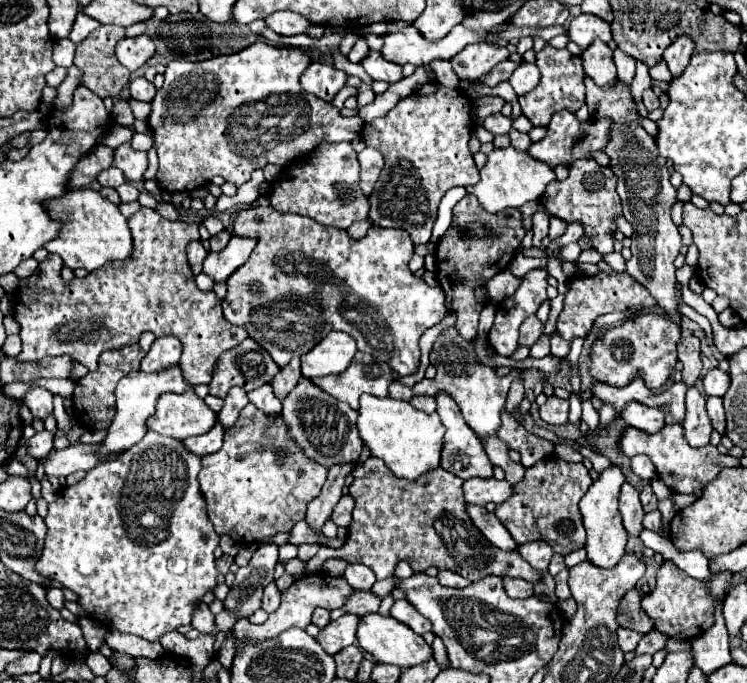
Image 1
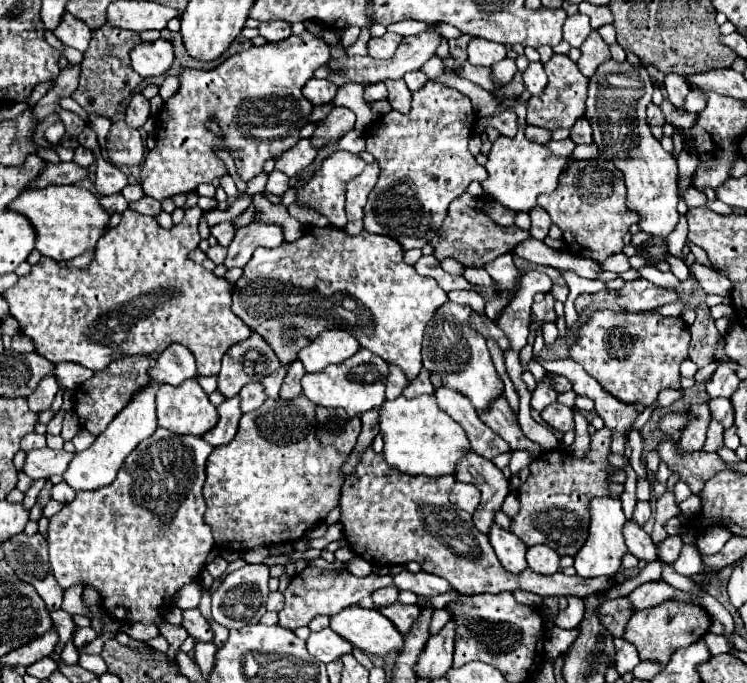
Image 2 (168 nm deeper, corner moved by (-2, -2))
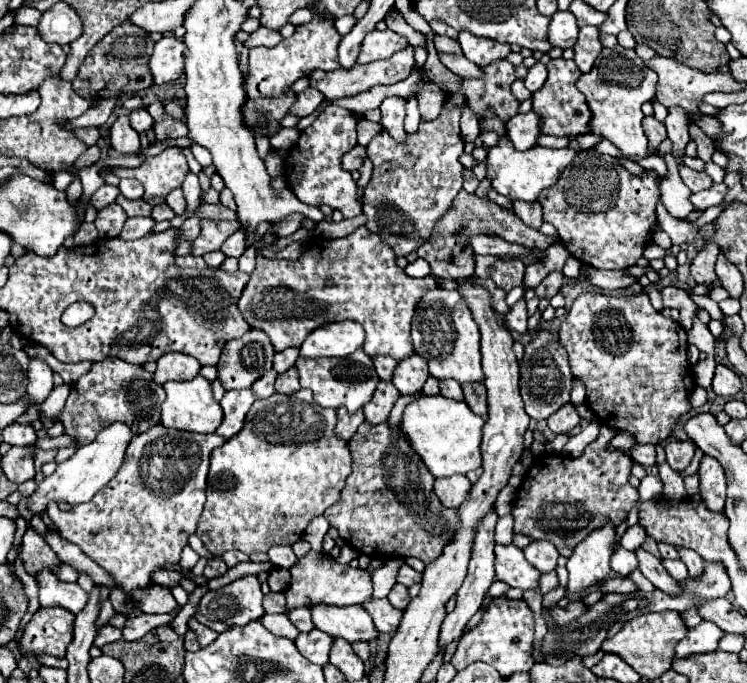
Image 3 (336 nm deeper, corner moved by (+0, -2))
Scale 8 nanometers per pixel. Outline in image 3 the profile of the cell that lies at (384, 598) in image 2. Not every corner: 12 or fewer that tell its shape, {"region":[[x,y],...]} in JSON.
{"region":[[395,584],[387,600],[405,610],[411,598],[407,588]]}

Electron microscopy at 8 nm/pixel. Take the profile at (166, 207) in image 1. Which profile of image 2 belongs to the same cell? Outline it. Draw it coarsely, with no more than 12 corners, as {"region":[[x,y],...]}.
{"region":[[143,196],[129,204],[131,210],[155,216],[161,212],[161,202]]}

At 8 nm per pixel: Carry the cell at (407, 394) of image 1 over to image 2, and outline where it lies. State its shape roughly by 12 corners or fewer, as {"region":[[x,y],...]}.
{"region":[[389,366],[387,400],[401,396],[407,378],[399,366]]}

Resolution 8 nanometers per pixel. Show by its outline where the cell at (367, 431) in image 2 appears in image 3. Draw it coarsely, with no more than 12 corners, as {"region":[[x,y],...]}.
{"region":[[379,382],[373,400],[363,406],[365,422],[385,422],[401,394]]}

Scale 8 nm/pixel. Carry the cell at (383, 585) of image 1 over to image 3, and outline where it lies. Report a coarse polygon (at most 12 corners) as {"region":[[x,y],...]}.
{"region":[[403,564],[397,582],[405,586],[421,582],[421,572]]}

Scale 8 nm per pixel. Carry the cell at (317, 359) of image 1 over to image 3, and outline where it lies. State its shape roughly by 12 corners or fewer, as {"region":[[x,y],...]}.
{"region":[[357,322],[327,324],[301,344],[303,358],[349,356],[365,340]]}

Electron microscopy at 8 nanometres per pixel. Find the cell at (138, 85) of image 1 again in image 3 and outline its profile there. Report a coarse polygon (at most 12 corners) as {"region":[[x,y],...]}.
{"region":[[145,108],[129,114],[134,130],[139,134],[151,128],[153,118]]}

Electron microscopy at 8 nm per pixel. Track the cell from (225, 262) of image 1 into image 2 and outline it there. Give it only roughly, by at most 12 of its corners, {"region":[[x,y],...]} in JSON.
{"region":[[251,222],[237,230],[225,266],[243,268],[257,246],[283,244],[279,224]]}

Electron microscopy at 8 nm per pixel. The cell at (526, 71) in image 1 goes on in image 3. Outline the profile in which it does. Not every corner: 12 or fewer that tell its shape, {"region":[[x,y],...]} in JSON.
{"region":[[535,62],[527,72],[525,88],[533,94],[545,84],[547,68]]}

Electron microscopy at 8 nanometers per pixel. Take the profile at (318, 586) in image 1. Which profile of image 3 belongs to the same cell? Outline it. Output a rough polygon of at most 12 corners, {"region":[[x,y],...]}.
{"region":[[313,550],[291,566],[287,610],[363,604],[367,570]]}

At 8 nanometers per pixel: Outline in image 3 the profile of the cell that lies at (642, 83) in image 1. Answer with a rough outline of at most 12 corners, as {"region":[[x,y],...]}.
{"region":[[663,156],[669,176],[661,180],[661,200],[671,216],[693,212],[691,190],[679,176],[677,160]]}

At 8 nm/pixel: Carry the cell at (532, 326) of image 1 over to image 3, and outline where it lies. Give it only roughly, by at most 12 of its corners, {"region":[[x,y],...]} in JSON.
{"region":[[551,272],[535,288],[537,298],[551,300],[559,292],[563,272]]}

